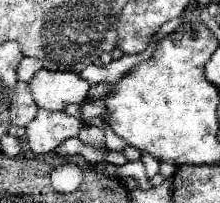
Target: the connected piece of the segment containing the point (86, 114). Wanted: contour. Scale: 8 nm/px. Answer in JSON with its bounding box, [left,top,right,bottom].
[81,99,107,127]

